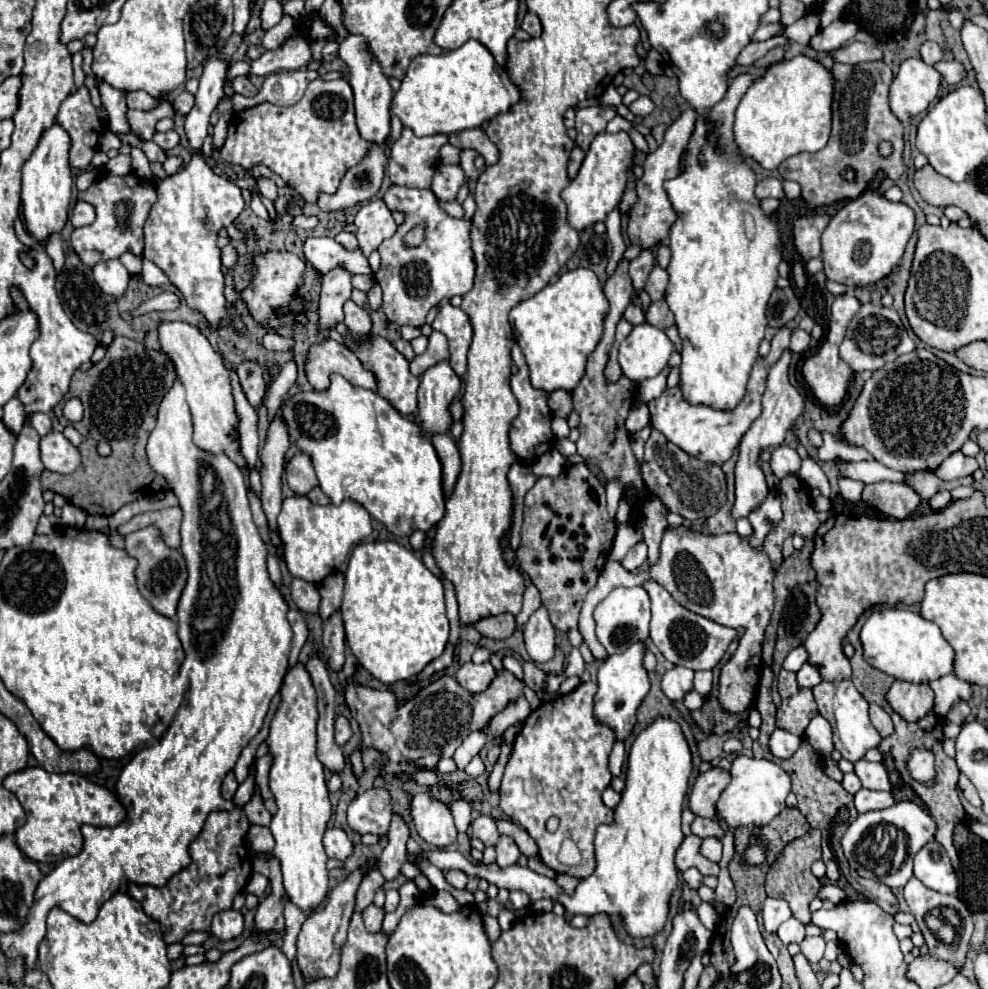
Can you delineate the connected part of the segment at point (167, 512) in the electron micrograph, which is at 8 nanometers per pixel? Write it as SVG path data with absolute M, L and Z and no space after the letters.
M170 507L170 509L162 509L162 511L146 511L146 513L140 513L140 515L134 515L128 523L120 525L118 527L118 533L120 535L128 535L132 531L138 531L146 525L156 525L162 535L164 535L164 541L178 549L180 547L180 525L182 525L182 509L178 507Z

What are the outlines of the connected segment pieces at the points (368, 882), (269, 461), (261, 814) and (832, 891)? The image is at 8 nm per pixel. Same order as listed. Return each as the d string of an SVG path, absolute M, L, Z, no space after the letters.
M378 869L370 871L370 873L364 877L364 881L362 881L360 889L358 889L358 899L356 899L356 909L358 909L358 913L362 913L362 911L372 903L374 893L376 893L382 885L384 885L384 877L382 877L382 873L380 873Z
M278 409L276 417L270 421L266 433L266 445L262 449L262 509L268 517L270 529L276 531L276 517L282 507L282 473L284 473L284 457L290 447L290 435L286 423L282 421L282 409Z
M256 789L256 795L252 797L250 803L244 805L244 813L246 817L254 823L254 825L262 825L262 827L268 827L270 825L270 813L266 811L264 803L262 803L262 797L258 795L258 789Z
M824 883L824 887L820 889L818 897L820 897L820 899L828 899L828 901L832 901L834 905L846 901L846 893L844 893L844 889L838 887L838 885L834 885L834 883Z

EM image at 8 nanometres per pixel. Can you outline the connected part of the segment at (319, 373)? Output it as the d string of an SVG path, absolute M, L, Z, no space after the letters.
M332 339L322 345L312 345L306 357L306 377L316 391L326 391L330 387L330 375L338 373L346 381L364 389L378 389L374 373L370 373L362 361L346 347Z

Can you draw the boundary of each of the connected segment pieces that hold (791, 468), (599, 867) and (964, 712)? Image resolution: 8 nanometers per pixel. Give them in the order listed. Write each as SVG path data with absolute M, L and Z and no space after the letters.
M780 445L776 449L772 449L772 457L770 457L770 469L772 473L782 479L786 475L798 475L800 471L800 463L798 461L798 453L796 449L788 447L788 445Z
M656 719L648 729L644 729L630 747L626 789L622 793L620 805L614 809L614 825L600 825L596 831L596 871L578 883L572 895L568 895L556 879L534 873L522 865L498 867L498 863L484 865L472 863L460 851L432 849L424 851L414 839L408 841L410 863L416 865L418 857L426 857L432 865L442 871L460 869L466 875L476 875L480 879L498 877L496 885L506 889L520 889L528 893L532 911L534 901L544 897L562 897L562 905L568 913L576 915L596 915L596 913L620 913L624 917L626 931L632 937L646 937L662 931L668 901L678 883L678 871L674 865L674 853L680 847L684 835L680 831L680 815L684 795L688 791L688 777L692 773L692 755L682 735L678 723L670 719Z
M960 701L950 709L946 718L957 725L962 725L970 714L971 708L968 702Z

